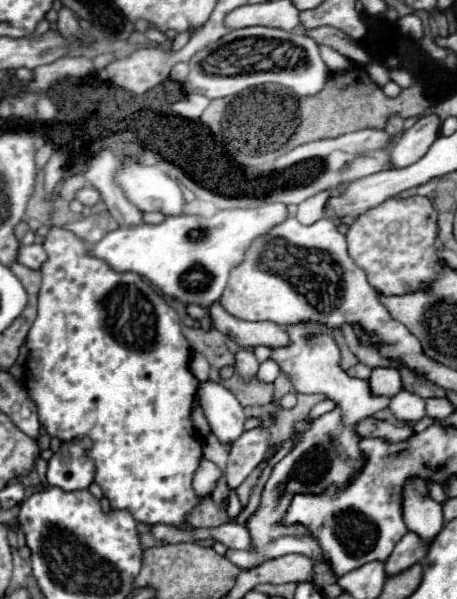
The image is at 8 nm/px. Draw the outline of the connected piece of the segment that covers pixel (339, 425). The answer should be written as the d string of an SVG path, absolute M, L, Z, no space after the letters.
M301 323L301 325L291 325L287 329L289 329L291 345L285 349L273 349L271 359L277 361L281 371L291 377L297 391L323 393L331 401L335 401L335 409L321 415L309 427L309 431L299 435L295 447L273 467L273 471L261 491L259 507L245 521L245 525L249 529L249 537L251 537L251 549L227 553L227 559L233 561L241 569L253 569L265 561L283 557L283 553L303 553L307 557L321 561L319 541L309 535L307 527L301 523L285 525L283 517L285 517L295 493L321 495L329 487L335 487L339 491L363 469L365 461L363 461L363 453L359 449L361 435L355 433L355 425L389 405L389 397L373 397L369 393L367 381L353 379L339 367L341 353L339 353L339 347L337 347L329 327Z

